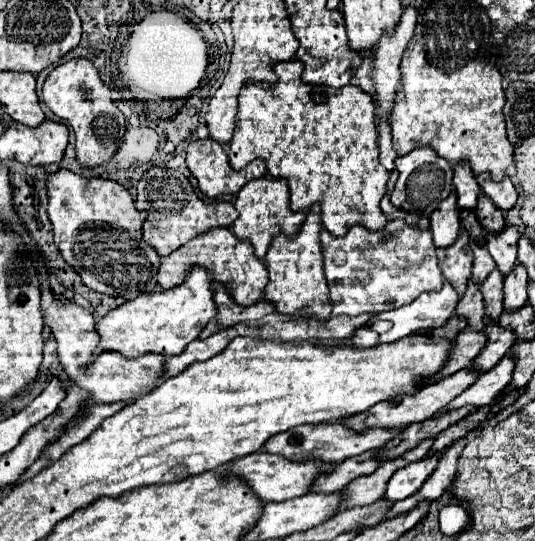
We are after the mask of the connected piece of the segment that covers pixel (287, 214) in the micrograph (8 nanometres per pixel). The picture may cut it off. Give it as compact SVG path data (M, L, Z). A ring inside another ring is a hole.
M258 178L250 180L236 198L236 210L240 212L238 220L232 226L232 232L236 234L238 240L248 240L254 246L256 258L264 258L266 248L270 240L278 234L286 234L288 238L298 232L298 228L304 224L306 214L304 212L292 212L290 202L288 202L288 184L286 180L280 178Z

